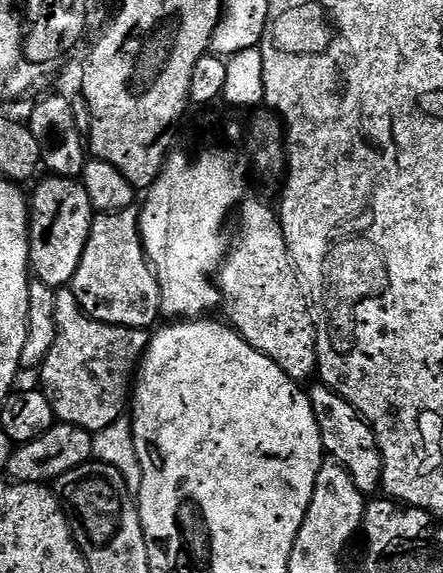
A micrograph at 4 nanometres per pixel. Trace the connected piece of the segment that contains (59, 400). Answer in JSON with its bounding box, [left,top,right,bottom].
[39,288,151,434]

